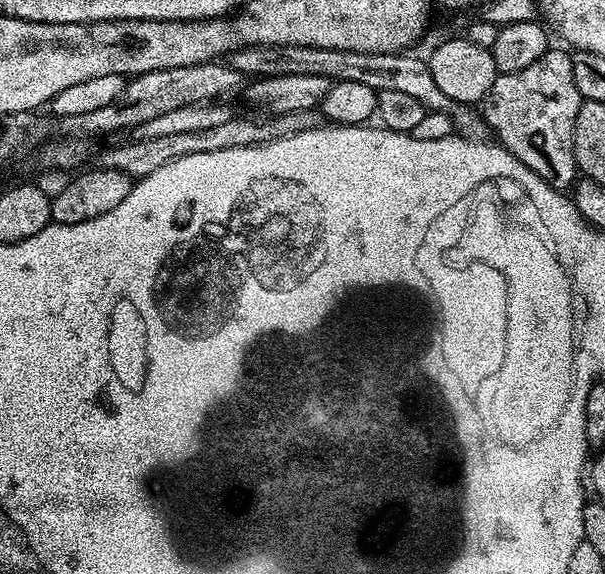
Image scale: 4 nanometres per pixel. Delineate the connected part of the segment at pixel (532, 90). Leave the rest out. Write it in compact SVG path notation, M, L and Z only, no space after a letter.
M548 48L544 56L528 64L528 68L499 74L480 103L480 118L494 129L493 137L509 154L532 168L532 172L552 188L565 191L573 187L578 174L574 155L574 121L584 100L572 77L572 57L562 50Z

